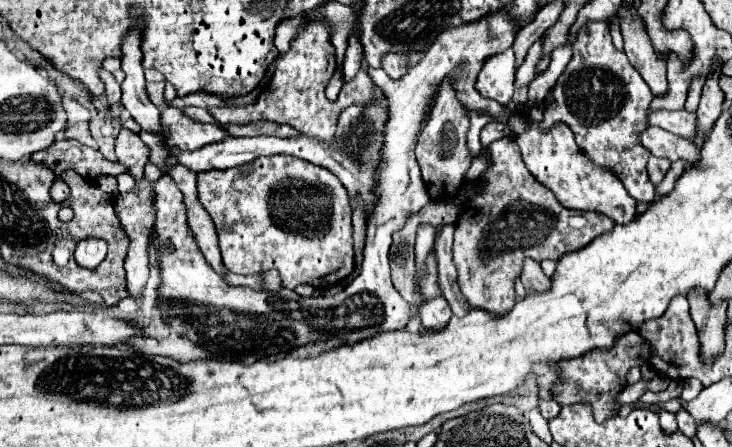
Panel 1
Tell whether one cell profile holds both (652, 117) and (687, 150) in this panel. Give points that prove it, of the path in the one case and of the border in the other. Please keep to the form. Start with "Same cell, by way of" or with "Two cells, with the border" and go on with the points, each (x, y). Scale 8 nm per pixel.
Two cells, with the border (648, 125), (665, 129), (666, 131), (672, 132), (674, 135), (681, 136), (682, 139), (692, 140)

